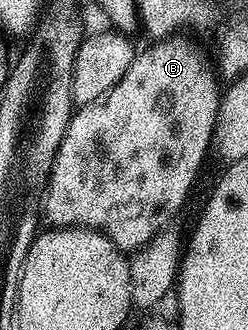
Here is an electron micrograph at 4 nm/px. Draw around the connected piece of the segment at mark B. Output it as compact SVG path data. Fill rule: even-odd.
M174 35L164 39L156 40L150 49L145 49L136 54L131 63L131 67L127 71L127 75L123 75L123 79L119 83L115 83L115 87L111 87L111 91L96 101L94 105L80 106L74 112L73 118L69 121L67 131L63 135L63 143L59 147L59 151L53 160L53 170L43 186L43 194L45 193L45 213L43 209L43 217L50 222L53 227L80 227L82 229L97 229L99 232L111 239L111 243L115 243L118 249L122 251L136 251L142 249L157 232L166 228L170 224L169 221L181 208L185 205L185 200L189 197L189 192L193 189L193 184L197 181L197 172L201 169L201 164L205 161L205 152L210 152L211 142L213 139L213 128L217 126L217 109L221 105L222 90L217 89L218 74L215 72L214 66L205 58L205 53L197 45L192 45L188 41L190 38L185 35Z

